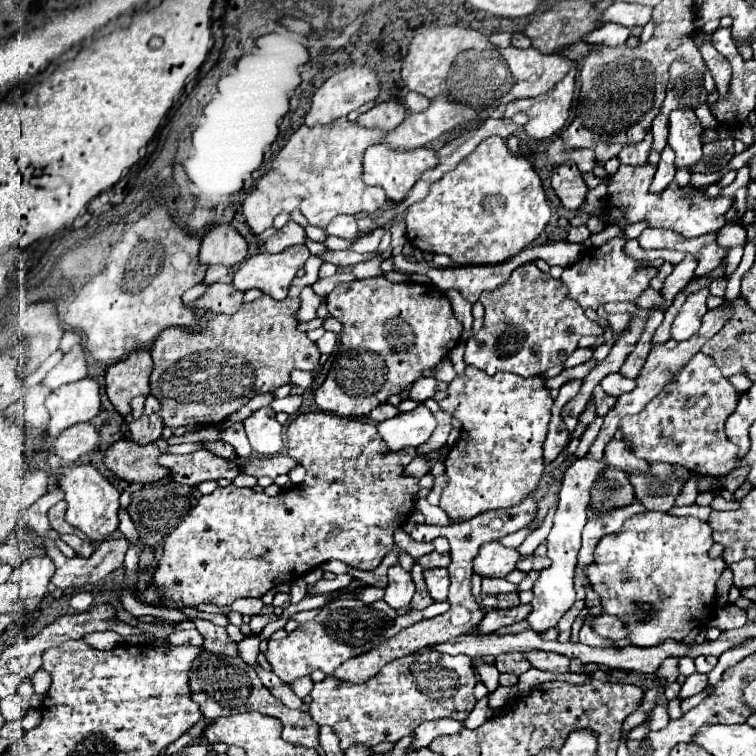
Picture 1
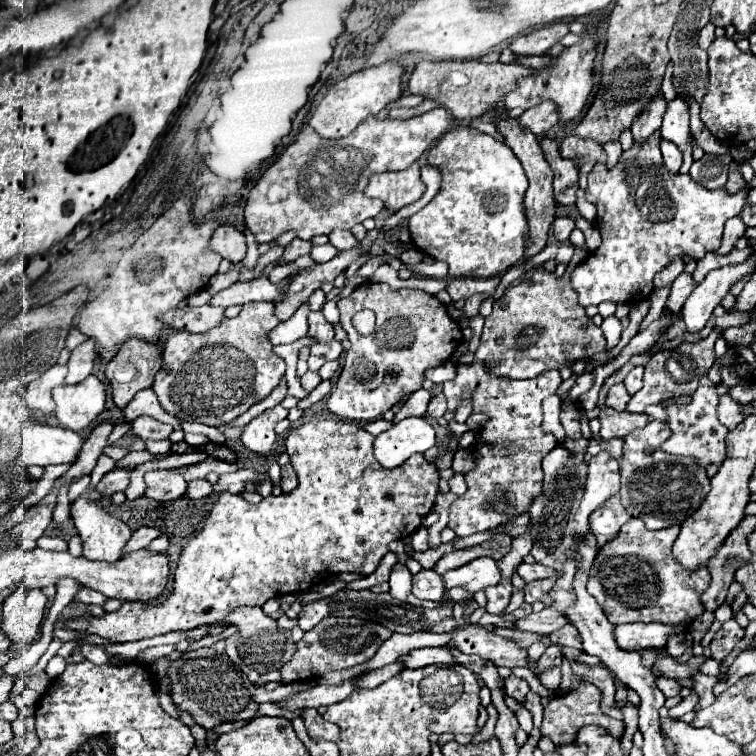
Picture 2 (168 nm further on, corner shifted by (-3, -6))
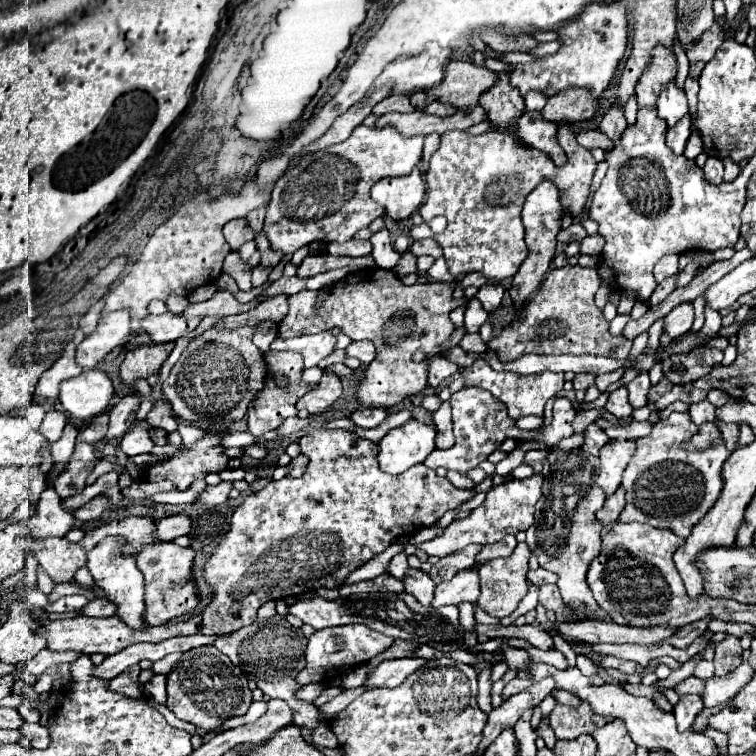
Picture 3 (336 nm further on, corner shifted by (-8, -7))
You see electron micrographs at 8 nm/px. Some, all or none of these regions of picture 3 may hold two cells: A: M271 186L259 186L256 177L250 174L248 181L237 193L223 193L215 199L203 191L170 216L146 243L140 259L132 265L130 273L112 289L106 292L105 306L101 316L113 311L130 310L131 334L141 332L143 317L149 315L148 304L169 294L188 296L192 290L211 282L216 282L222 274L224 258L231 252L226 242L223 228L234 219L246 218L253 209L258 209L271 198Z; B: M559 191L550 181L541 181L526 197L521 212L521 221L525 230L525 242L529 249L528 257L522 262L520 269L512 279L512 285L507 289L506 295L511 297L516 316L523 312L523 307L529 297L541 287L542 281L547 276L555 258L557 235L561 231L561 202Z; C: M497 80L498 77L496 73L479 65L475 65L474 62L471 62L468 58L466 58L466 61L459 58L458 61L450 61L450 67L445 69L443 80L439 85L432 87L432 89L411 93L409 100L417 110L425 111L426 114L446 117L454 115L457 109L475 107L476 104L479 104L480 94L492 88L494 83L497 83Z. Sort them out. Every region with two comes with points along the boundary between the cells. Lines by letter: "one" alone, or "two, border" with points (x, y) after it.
A: one
B: one
C: two, border (457, 108), (452, 104), (435, 99), (420, 109)

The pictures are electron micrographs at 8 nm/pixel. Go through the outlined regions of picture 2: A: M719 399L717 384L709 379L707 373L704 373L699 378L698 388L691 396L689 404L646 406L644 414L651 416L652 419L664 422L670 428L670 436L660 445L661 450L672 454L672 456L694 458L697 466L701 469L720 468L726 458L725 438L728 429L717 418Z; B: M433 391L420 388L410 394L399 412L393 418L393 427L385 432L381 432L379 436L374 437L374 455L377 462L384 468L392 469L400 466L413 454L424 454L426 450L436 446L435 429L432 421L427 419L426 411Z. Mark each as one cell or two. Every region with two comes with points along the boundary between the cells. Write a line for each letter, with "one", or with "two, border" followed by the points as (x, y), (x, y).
A: one
B: two, border (425, 417), (408, 416), (394, 423)

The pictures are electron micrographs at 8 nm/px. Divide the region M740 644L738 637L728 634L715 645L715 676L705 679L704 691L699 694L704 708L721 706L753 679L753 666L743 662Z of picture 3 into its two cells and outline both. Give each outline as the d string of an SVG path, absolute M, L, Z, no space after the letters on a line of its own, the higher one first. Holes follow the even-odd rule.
M728 634L724 640L715 645L716 654L713 659L715 676L724 676L742 664L743 649L740 644L738 637Z
M746 661L724 676L713 676L704 681L704 691L699 694L704 708L721 706L728 699L734 698L746 683L753 679L753 666Z

